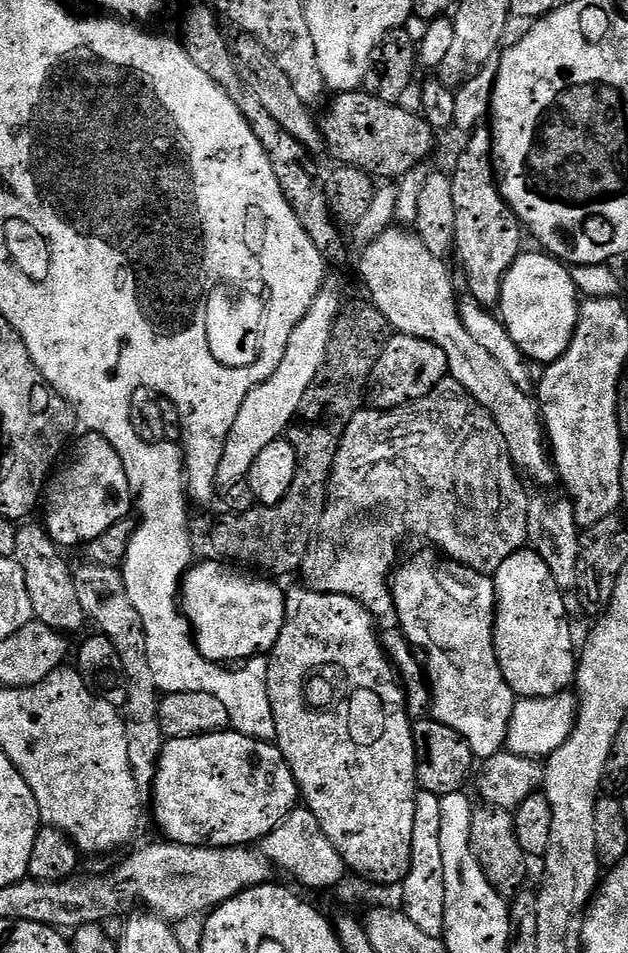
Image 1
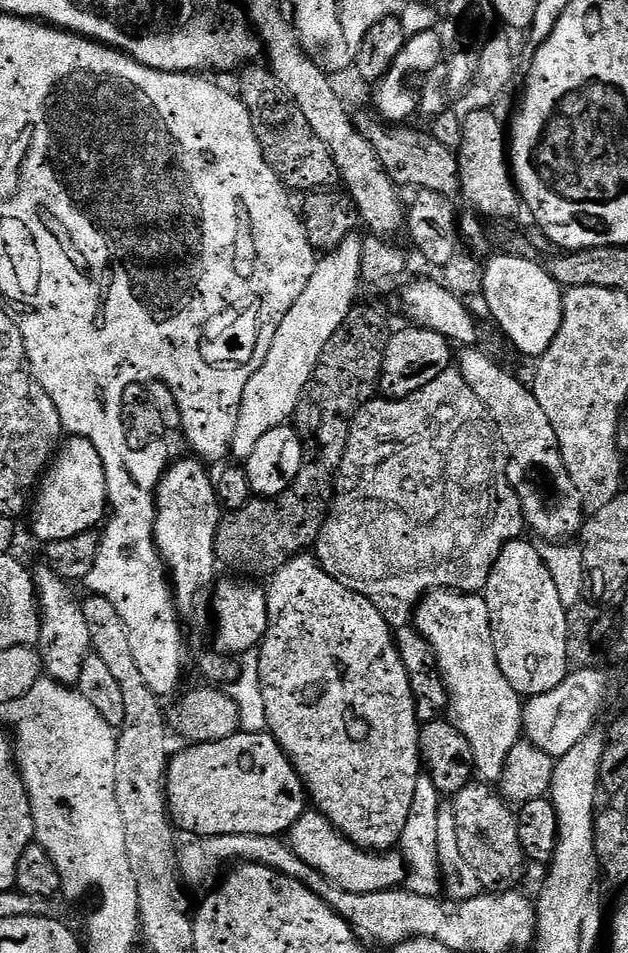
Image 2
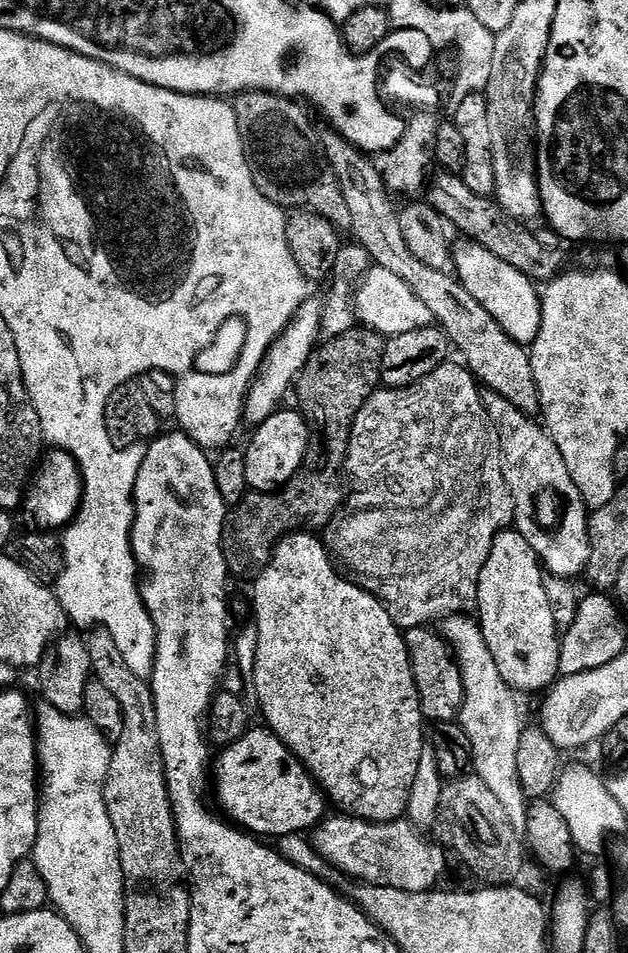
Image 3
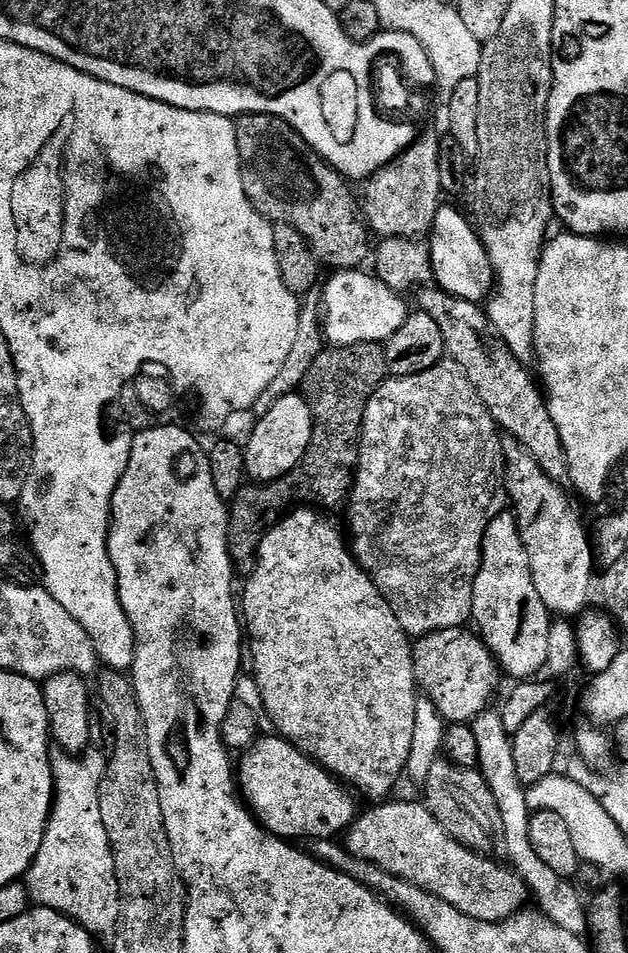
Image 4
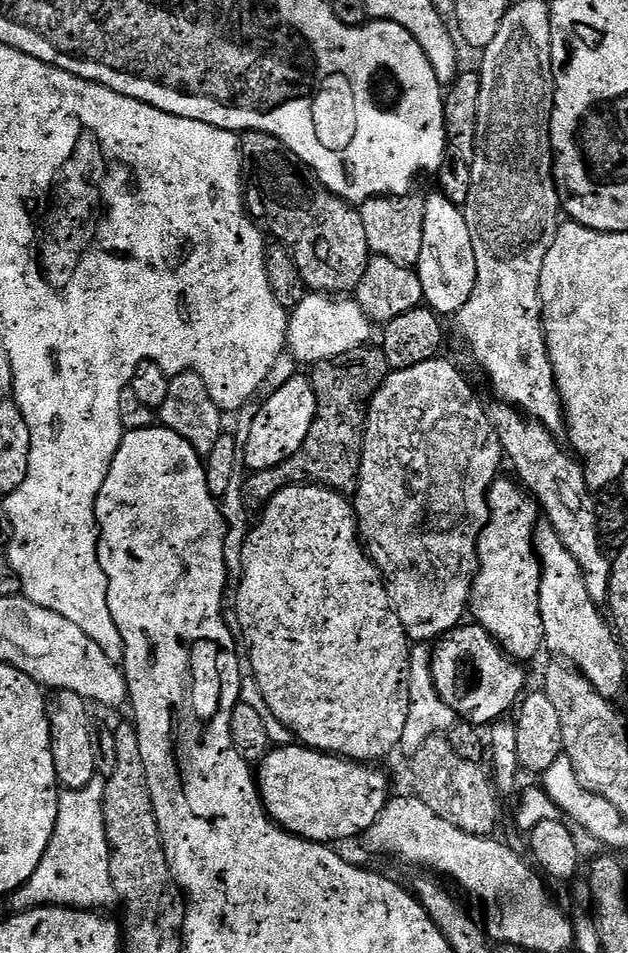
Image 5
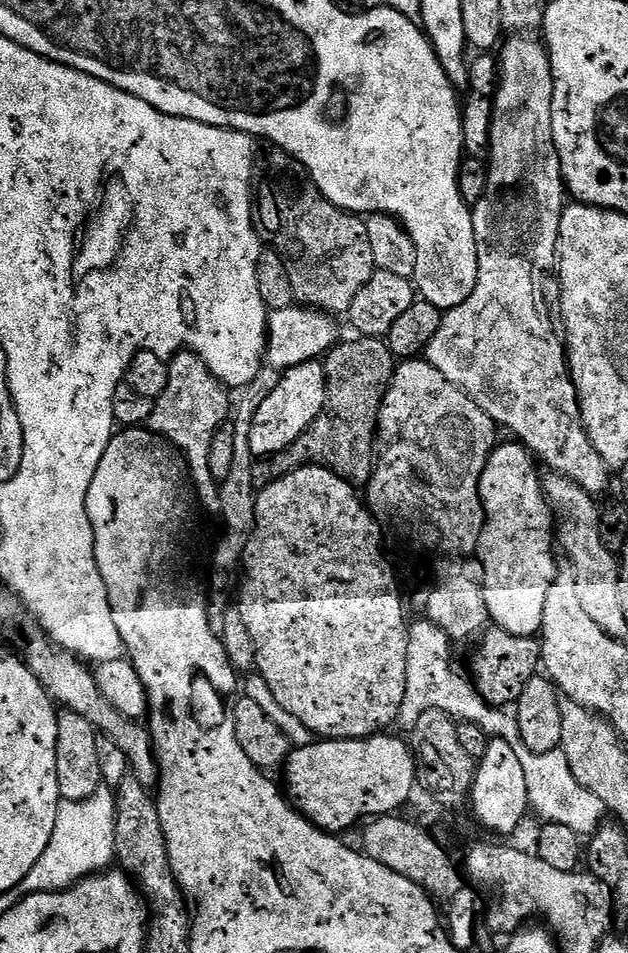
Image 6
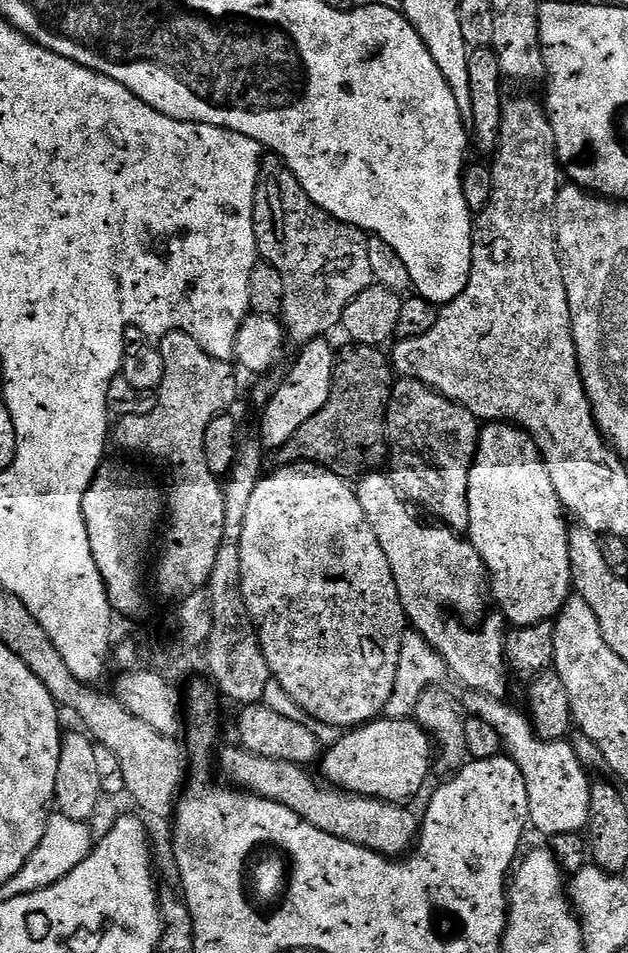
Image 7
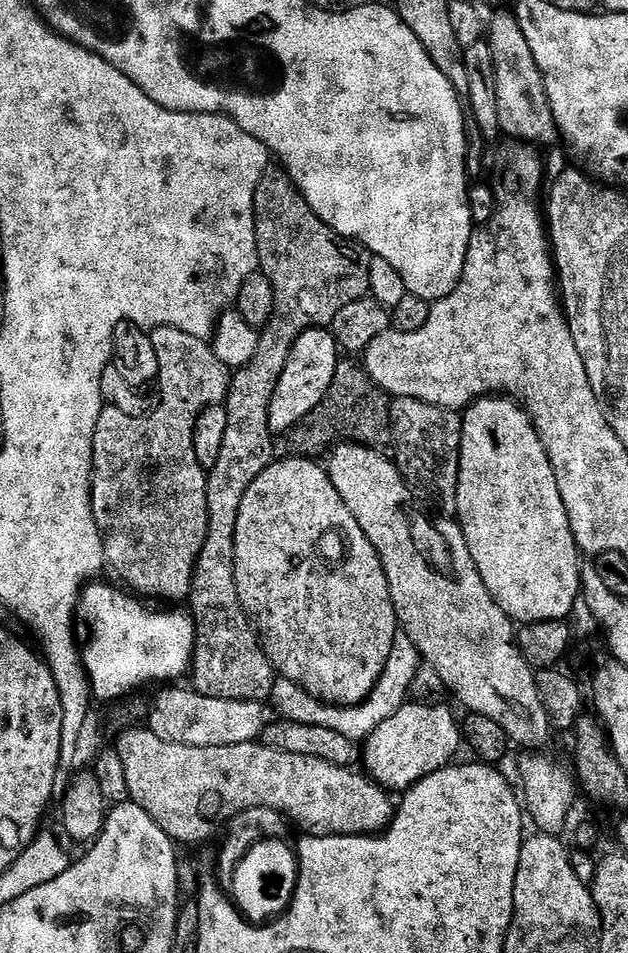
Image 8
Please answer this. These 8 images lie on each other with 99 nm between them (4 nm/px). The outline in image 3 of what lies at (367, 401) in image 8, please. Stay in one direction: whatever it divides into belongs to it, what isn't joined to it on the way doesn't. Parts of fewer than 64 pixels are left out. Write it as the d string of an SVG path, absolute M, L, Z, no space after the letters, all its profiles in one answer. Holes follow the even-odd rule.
M355 326L340 337L321 343L306 362L294 385L294 396L300 399L298 411L307 420L312 435L310 458L304 461L298 474L288 480L285 488L278 492L249 491L242 502L231 509L224 557L235 579L237 576L240 580L255 581L272 561L272 552L285 536L305 530L324 530L336 519L346 499L341 476L346 468L354 418L381 387L380 367L385 343L385 337L379 332Z

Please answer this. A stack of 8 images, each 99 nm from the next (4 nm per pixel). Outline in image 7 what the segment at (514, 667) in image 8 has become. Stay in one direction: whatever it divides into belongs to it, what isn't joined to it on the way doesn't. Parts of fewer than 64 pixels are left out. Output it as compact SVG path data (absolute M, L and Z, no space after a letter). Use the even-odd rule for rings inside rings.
M383 471L369 472L355 485L356 497L358 502L362 502L362 510L366 510L366 518L374 526L374 534L378 534L378 546L382 546L386 562L390 562L407 623L423 634L426 642L430 642L433 650L444 660L449 673L453 677L456 675L468 690L503 701L508 692L510 675L509 662L505 656L506 621L499 611L492 609L494 601L490 595L490 577L478 550L471 539L464 537L463 540L460 537L463 535L457 534L451 527L427 528L408 510L409 503L402 499L393 477L391 480L384 475Z

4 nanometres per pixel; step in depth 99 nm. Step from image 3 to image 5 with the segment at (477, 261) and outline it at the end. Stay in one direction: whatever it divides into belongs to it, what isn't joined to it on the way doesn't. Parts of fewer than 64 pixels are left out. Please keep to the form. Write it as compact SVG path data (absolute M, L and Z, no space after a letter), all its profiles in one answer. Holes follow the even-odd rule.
M442 194L428 196L426 222L422 234L422 254L418 265L421 284L424 287L423 303L441 317L451 317L460 311L470 298L476 281L474 246L466 218L459 207L451 204Z

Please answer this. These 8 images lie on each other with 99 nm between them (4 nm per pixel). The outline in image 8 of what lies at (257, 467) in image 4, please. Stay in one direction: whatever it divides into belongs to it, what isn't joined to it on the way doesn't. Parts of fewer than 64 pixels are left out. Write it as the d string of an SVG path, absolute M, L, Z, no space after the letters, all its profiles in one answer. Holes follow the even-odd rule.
M311 328L298 337L290 350L286 370L282 370L278 378L274 398L270 398L270 430L273 434L289 432L298 422L302 422L302 418L314 411L322 398L326 398L341 356L341 349L328 328Z

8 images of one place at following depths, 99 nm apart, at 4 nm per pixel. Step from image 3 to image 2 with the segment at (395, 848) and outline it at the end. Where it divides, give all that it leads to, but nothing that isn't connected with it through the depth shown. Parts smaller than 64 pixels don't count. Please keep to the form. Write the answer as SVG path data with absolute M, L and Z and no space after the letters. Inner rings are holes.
M305 810L302 818L294 822L294 826L286 833L287 843L306 864L334 882L342 890L350 890L354 894L370 894L371 892L390 892L399 889L406 880L404 857L399 851L389 850L383 854L366 852L347 840L339 830L334 828L324 815L315 810Z

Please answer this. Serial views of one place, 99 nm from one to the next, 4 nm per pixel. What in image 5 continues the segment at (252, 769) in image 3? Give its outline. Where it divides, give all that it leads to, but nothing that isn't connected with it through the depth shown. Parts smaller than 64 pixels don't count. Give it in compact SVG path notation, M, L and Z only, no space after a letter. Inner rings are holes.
M299 742L273 747L259 761L258 783L264 809L280 827L304 840L329 846L335 845L335 840L367 834L390 799L388 776L380 766L319 752Z

